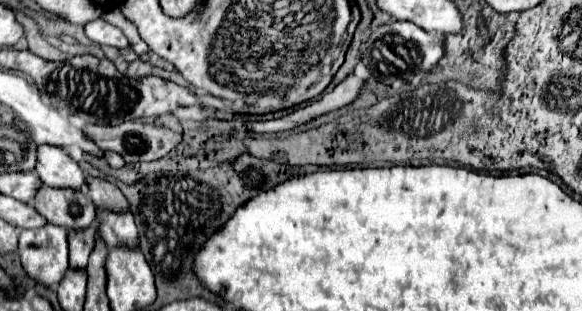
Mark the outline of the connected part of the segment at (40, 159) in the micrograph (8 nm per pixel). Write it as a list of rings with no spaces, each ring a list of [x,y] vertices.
[[[41,146],[37,154],[37,172],[43,184],[71,190],[83,190],[87,186],[85,172],[65,150],[57,146]]]

